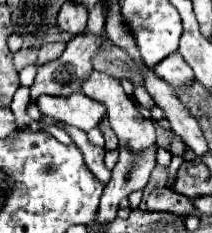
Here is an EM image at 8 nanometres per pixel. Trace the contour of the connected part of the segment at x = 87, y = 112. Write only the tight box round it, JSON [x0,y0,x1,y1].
[37,92,105,130]

